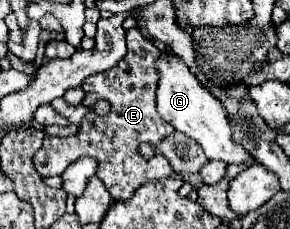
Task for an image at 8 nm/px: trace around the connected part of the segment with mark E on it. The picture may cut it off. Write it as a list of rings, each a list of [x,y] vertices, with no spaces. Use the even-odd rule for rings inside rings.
[[[136,27],[126,31],[126,43],[128,43],[128,53],[126,57],[122,57],[118,65],[114,65],[108,71],[96,73],[94,77],[86,77],[86,81],[80,85],[86,91],[86,97],[82,99],[84,107],[96,103],[98,99],[106,99],[112,103],[112,111],[106,117],[98,117],[96,113],[88,111],[76,135],[44,137],[42,149],[34,155],[34,167],[42,177],[62,175],[66,167],[78,161],[80,157],[94,157],[98,161],[96,177],[104,181],[114,201],[132,197],[132,193],[142,183],[154,179],[156,175],[174,175],[172,165],[162,155],[154,155],[152,159],[142,159],[138,155],[140,143],[158,145],[166,135],[174,131],[172,125],[166,123],[156,111],[156,87],[158,87],[156,61],[162,53]]]

